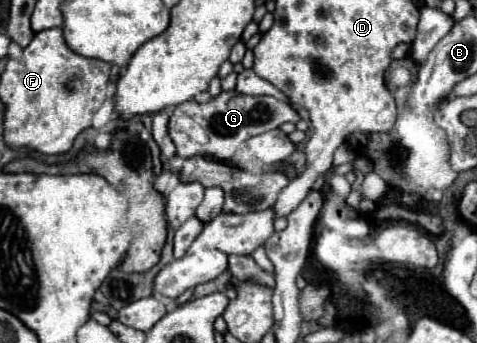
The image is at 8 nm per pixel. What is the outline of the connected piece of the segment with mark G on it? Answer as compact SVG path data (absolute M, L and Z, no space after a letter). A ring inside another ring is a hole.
M221 91L209 103L185 101L181 105L175 105L169 119L169 137L173 139L179 157L211 155L219 161L227 161L235 153L239 143L247 141L249 137L277 129L287 121L297 123L299 119L299 113L291 105L277 101L275 97L251 97L237 91Z

